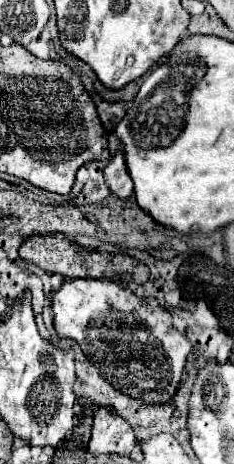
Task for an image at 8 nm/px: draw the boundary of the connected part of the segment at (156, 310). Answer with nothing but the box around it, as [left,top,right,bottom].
[52,281,192,403]

